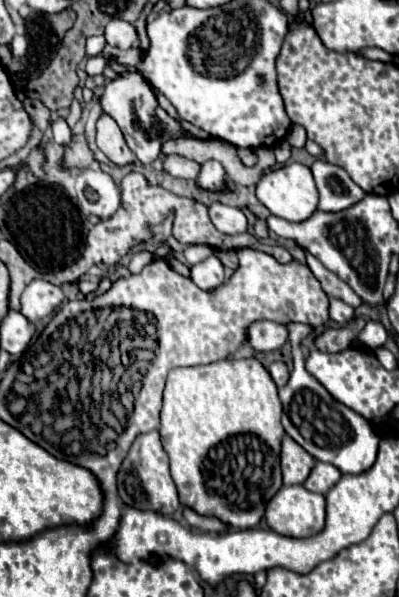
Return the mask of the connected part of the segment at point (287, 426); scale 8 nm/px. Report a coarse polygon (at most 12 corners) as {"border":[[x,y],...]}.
{"border":[[287,325],[293,370],[278,390],[282,426],[342,474],[368,470],[380,432],[306,372]]}

